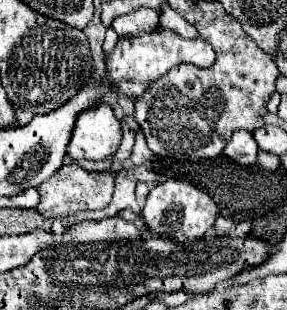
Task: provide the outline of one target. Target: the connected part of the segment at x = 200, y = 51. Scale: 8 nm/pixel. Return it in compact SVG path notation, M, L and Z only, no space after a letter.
M156 28L150 34L140 34L134 38L120 38L114 46L114 50L106 56L106 74L110 80L110 86L116 86L122 94L130 98L138 98L156 78L166 74L170 68L190 62L194 66L210 66L214 62L214 50L202 40L184 40L174 32Z

